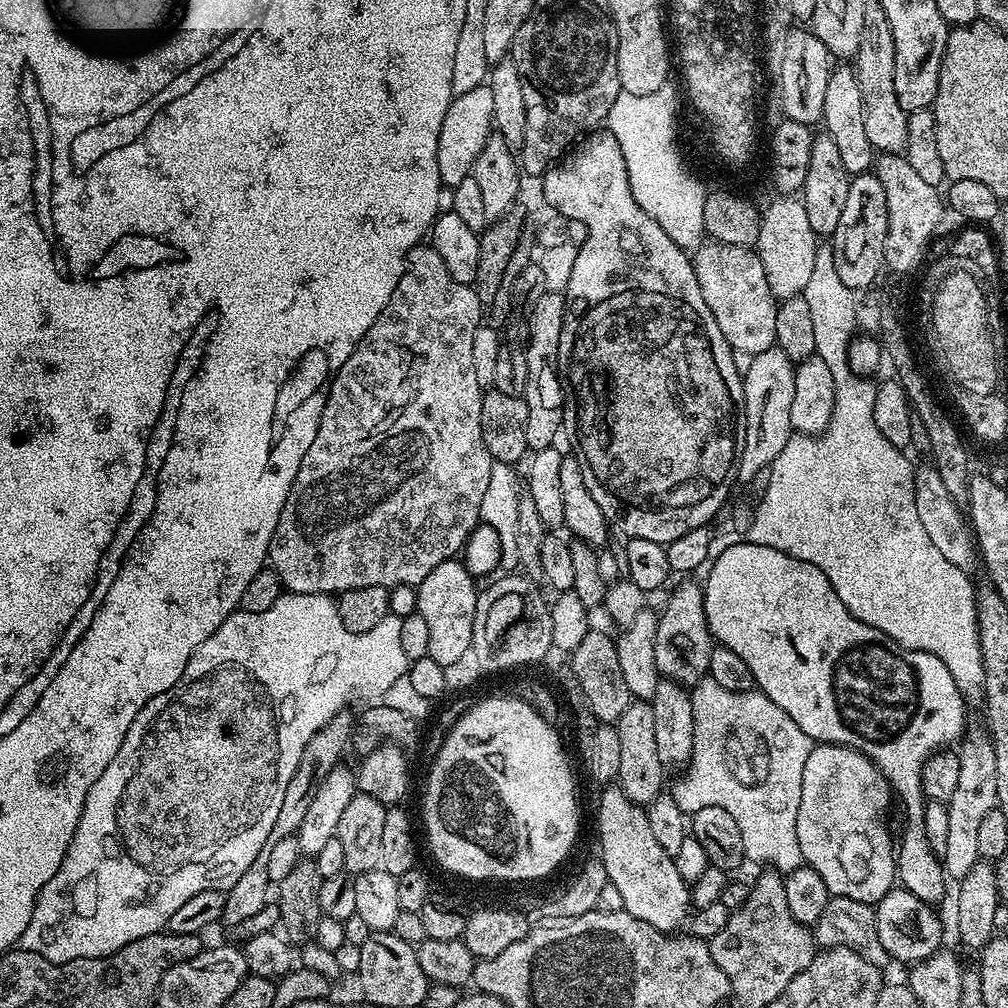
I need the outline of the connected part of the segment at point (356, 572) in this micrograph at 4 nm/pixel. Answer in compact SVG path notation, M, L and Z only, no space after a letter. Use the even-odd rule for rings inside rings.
M424 242L409 250L404 273L398 287L394 289L394 294L390 294L390 302L386 302L386 310L378 314L374 326L366 330L350 358L346 358L346 362L327 385L318 434L314 434L314 443L310 445L310 450L306 450L306 458L302 458L302 466L286 498L286 506L282 506L278 526L268 547L268 560L272 569L280 575L281 585L287 591L302 594L339 594L366 586L382 586L389 590L400 584L418 586L422 578L426 578L426 574L434 570L434 566L444 560L453 559L467 544L468 536L481 523L482 497L486 495L486 485L490 482L490 470L494 463L490 450L486 450L486 442L482 442L484 392L474 374L474 330L482 326L480 315L482 309L475 287L454 282L438 250Z

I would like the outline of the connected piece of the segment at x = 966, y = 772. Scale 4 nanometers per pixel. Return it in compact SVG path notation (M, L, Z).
M980 732L970 736L959 745L958 787L955 788L950 799L946 801L950 834L946 834L946 850L942 854L942 863L945 873L951 879L953 876L953 881L956 882L967 874L970 866L974 866L980 860L978 826L982 823L985 814L990 814L990 810L996 807L996 799L998 798L998 762L995 758L991 739L985 733L983 736Z

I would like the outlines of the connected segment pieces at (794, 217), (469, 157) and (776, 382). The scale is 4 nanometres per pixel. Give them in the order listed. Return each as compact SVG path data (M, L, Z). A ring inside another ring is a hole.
M780 194L775 198L777 200L768 209L763 209L754 251L760 257L762 270L766 270L766 282L770 282L770 290L777 301L781 301L801 295L806 282L810 282L818 237L814 230L810 230L803 199L792 194Z
M487 83L474 86L474 90L466 90L461 96L453 96L446 118L442 118L442 130L438 130L438 174L443 187L456 188L462 178L472 175L472 167L484 149L484 141L493 131L494 114L494 94Z
M779 354L753 356L742 372L744 381L744 442L740 445L740 465L736 471L741 481L749 482L762 467L772 467L786 442L794 435L790 405L794 403L796 364Z

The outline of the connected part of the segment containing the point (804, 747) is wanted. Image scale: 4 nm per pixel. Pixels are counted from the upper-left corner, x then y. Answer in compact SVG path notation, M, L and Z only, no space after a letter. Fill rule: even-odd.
M703 678L697 681L691 689L692 705L694 706L694 742L692 743L692 757L686 764L688 773L670 788L672 796L678 802L678 806L685 814L691 814L702 810L702 806L722 806L738 822L738 830L742 830L742 846L744 855L749 861L756 864L764 864L769 869L781 874L793 872L801 867L802 857L798 846L798 806L802 802L802 769L806 766L806 758L810 758L814 742L802 730L798 730L798 722L786 714L766 694L759 690L751 692L735 692L718 686L718 682L711 678ZM742 724L754 726L760 730L768 742L770 742L770 754L772 754L772 772L770 772L770 788L754 786L748 788L748 766L744 758L744 750L728 750L724 748L724 738L732 728L738 728Z

